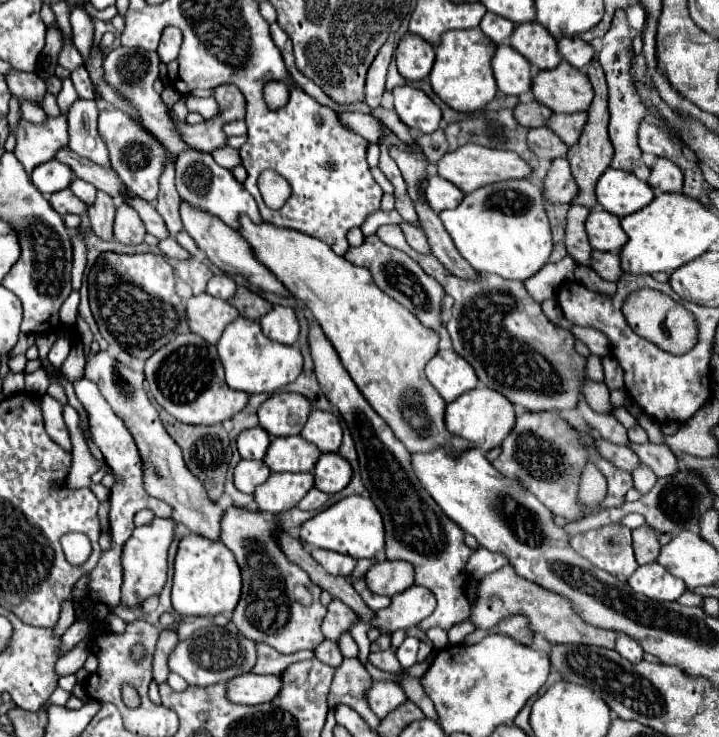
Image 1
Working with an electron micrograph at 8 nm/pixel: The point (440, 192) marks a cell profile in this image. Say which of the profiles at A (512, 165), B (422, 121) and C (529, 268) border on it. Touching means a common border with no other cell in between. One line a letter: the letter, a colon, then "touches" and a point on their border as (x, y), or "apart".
A: touches (452, 183)
B: apart
C: touches (453, 207)

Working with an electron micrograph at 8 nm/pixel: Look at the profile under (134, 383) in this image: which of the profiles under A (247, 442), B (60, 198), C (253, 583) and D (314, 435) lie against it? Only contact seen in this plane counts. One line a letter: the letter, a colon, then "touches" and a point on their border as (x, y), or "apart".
A: apart
B: apart
C: touches (220, 525)
D: apart

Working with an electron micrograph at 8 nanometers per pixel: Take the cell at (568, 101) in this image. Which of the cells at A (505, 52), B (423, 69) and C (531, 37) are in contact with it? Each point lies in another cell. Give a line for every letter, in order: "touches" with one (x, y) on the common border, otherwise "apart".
A: touches (531, 80)
B: apart
C: touches (550, 68)

